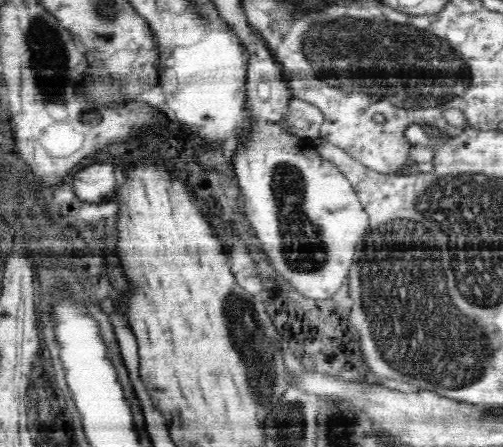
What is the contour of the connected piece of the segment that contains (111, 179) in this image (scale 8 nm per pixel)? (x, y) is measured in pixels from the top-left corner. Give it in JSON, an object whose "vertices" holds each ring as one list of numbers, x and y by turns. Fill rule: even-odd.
{"vertices":[[102,163,102,165,91,164,80,171,76,171,73,179,75,194,86,203,112,202,115,198,116,187,116,165]]}

